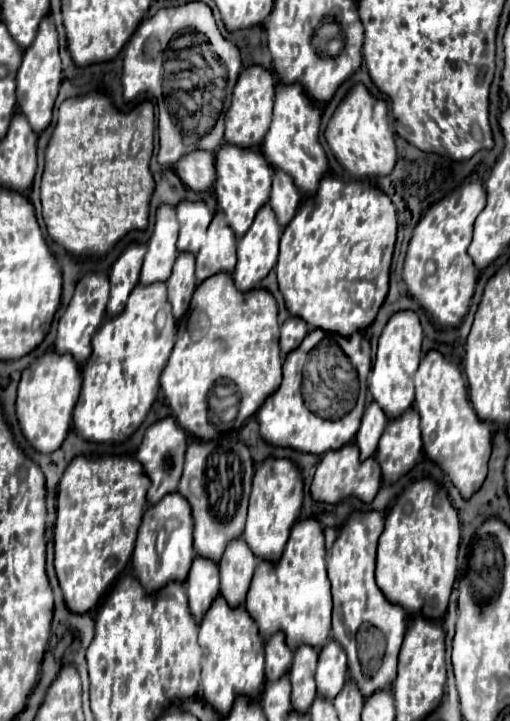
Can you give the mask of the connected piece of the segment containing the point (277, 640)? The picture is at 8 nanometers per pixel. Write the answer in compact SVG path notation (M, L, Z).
M282 631L266 639L266 679L282 677L292 665L292 651Z

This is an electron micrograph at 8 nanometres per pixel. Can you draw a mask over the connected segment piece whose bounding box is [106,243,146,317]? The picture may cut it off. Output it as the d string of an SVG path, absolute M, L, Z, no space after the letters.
M130 243L124 247L120 257L114 261L110 269L110 301L108 301L108 317L118 315L126 305L126 299L132 287L138 283L142 257L146 253L144 243Z

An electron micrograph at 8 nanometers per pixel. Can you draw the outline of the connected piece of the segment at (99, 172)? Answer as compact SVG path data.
M92 93L92 95L84 95L84 97L72 97L66 99L60 109L58 109L58 123L54 127L54 133L50 137L50 143L46 147L46 155L44 155L44 173L42 173L42 215L44 215L44 223L46 223L46 231L50 235L50 239L54 239L58 245L62 245L68 253L72 255L106 255L112 245L116 245L128 231L132 229L144 229L148 225L148 205L150 205L150 195L154 191L154 179L150 173L150 157L152 157L152 139L154 139L154 105L150 101L142 101L138 103L134 109L130 109L128 113L120 111L112 105L112 101L104 95L104 93Z

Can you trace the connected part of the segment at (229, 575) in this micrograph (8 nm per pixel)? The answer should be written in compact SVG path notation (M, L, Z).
M234 539L234 543L226 547L226 555L222 555L222 563L218 563L220 593L232 607L238 607L244 603L256 563L258 563L258 557L250 551L244 539Z

